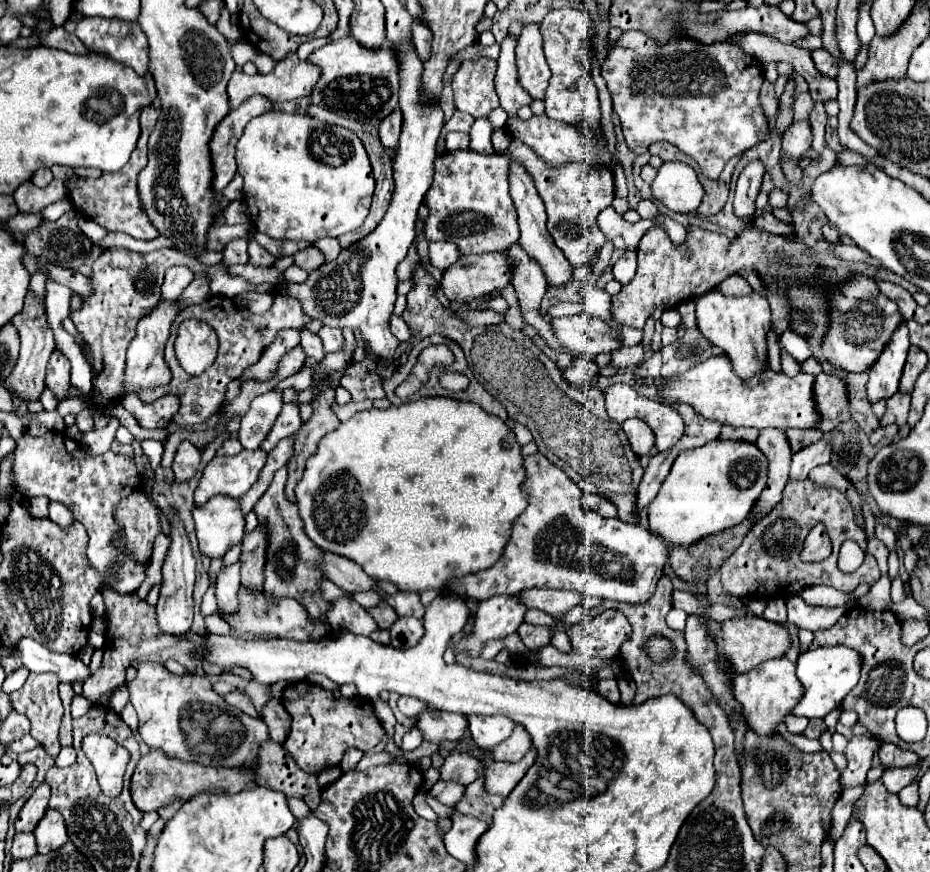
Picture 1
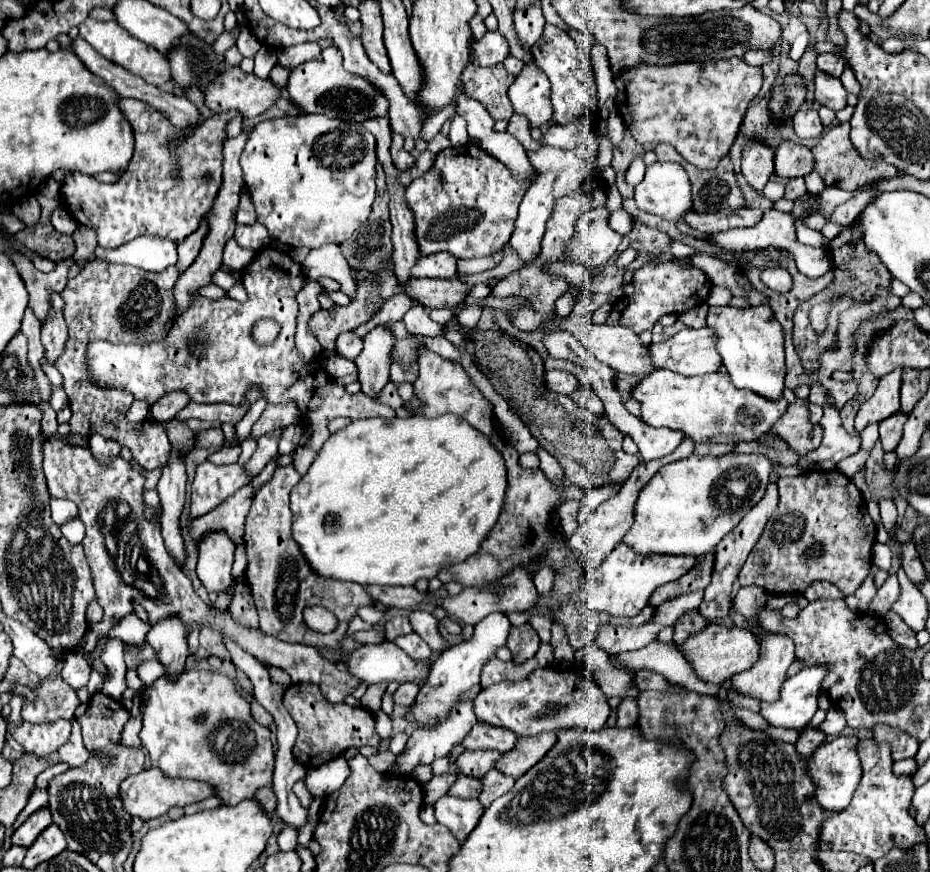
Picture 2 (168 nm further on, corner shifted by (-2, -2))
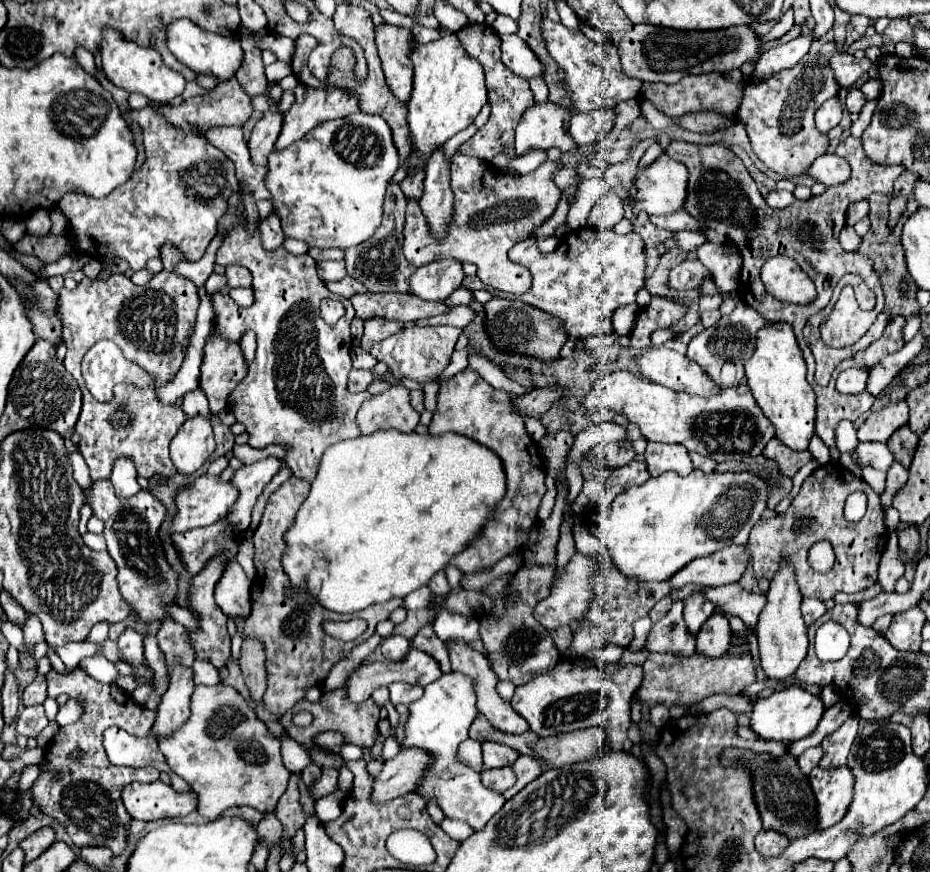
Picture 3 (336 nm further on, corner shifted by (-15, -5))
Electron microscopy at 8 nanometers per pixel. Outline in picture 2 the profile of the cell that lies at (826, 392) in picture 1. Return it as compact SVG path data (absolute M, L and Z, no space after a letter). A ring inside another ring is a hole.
M796 400L794 404L790 404L784 416L778 418L776 424L770 428L770 434L780 436L800 458L806 456L806 452L818 448L822 440L820 424L810 424L806 400Z

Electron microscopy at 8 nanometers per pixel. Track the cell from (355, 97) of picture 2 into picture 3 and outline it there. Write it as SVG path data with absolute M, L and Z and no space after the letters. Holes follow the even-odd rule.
M297 83L295 87L295 103L291 105L291 109L285 113L283 117L283 129L279 133L279 139L277 139L277 147L275 149L283 149L287 145L291 145L295 139L301 139L303 133L311 131L311 127L317 127L319 123L327 121L327 119L341 119L341 117L347 117L351 113L359 113L361 107L359 107L359 97L347 89L339 89L339 87L333 87L329 91L329 87L325 89L315 89L315 87L305 87L305 83Z

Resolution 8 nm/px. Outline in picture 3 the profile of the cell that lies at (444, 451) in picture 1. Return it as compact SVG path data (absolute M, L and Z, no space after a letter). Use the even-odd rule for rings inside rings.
M379 429L371 435L359 435L355 439L339 441L325 451L319 471L317 471L317 477L311 483L311 493L303 501L301 509L297 511L293 529L287 533L287 551L283 555L283 569L287 569L287 575L289 575L293 587L309 591L327 609L339 611L339 613L359 611L361 607L369 607L371 603L383 603L391 597L405 597L411 591L427 585L435 573L443 571L453 557L463 553L483 533L485 525L493 517L493 513L505 493L507 493L507 481L505 481L505 469L503 469L499 455L495 455L495 451L491 451L489 447L479 445L475 439L467 439L465 435L459 435L459 433L421 435L417 431L401 433L395 429Z

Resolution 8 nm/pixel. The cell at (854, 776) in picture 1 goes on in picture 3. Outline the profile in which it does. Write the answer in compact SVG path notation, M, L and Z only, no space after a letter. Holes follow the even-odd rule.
M845 763L841 767L829 767L827 771L815 767L809 773L809 779L819 807L819 829L827 829L847 813L853 801L855 777Z

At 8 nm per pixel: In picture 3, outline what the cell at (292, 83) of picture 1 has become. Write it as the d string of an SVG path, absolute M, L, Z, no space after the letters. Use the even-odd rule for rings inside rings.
M229 79L225 83L219 83L213 91L207 91L205 95L191 97L183 101L179 107L159 107L157 109L169 123L177 123L179 129L191 131L193 125L199 127L215 127L215 125L235 125L245 127L253 115L251 95L243 89L243 85L237 79Z

